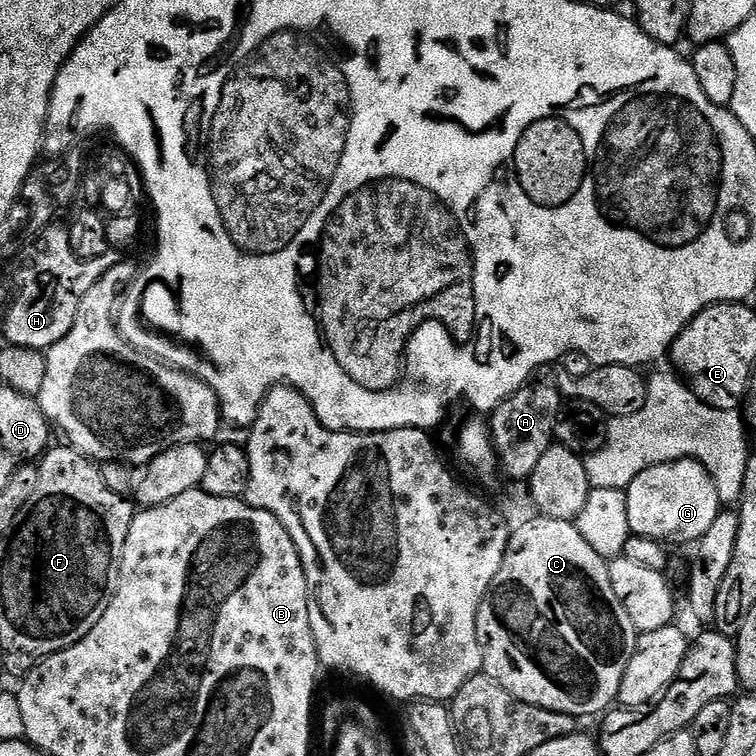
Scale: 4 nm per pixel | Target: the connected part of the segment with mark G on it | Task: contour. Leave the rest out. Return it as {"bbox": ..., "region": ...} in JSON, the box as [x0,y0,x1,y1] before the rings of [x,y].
{"bbox":[627,460,722,542],"region":[[[675,460],[662,466],[650,466],[634,478],[634,482],[627,488],[629,506],[629,530],[631,535],[645,536],[651,540],[669,542],[668,540],[692,540],[699,542],[702,534],[710,530],[714,518],[722,511],[718,498],[718,490],[710,478],[708,471],[696,460]]]}

